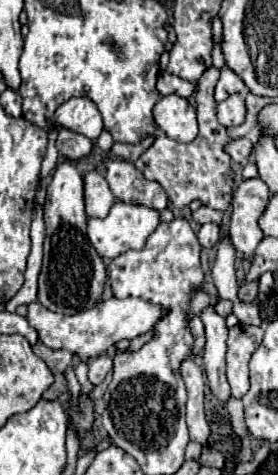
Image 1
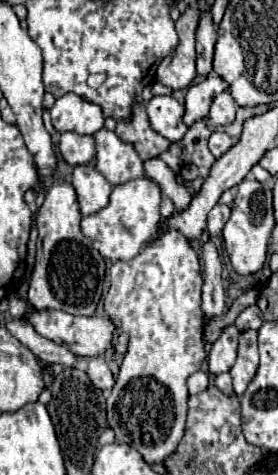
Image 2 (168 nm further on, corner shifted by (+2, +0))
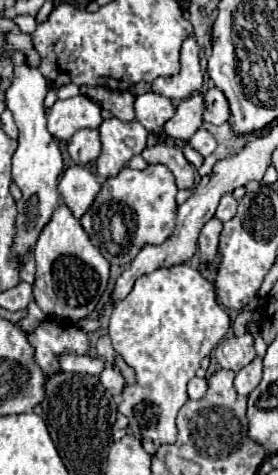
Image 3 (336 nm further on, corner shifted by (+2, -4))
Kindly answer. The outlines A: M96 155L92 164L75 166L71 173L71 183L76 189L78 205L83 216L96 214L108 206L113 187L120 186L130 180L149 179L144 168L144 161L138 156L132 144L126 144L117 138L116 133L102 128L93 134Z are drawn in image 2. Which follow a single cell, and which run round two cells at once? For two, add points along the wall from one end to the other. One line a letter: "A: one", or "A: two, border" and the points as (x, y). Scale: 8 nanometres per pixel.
A: two, border (93, 162), (97, 171), (112, 187)

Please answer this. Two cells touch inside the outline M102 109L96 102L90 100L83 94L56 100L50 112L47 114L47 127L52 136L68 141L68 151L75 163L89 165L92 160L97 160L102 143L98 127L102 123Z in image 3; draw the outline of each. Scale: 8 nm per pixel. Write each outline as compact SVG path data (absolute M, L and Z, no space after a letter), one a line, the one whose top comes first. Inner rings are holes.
M83 94L56 100L47 114L48 131L65 141L70 141L78 130L98 129L102 121L101 106Z
M96 128L78 130L68 141L67 148L75 163L88 166L89 162L98 159L102 150L99 130Z

